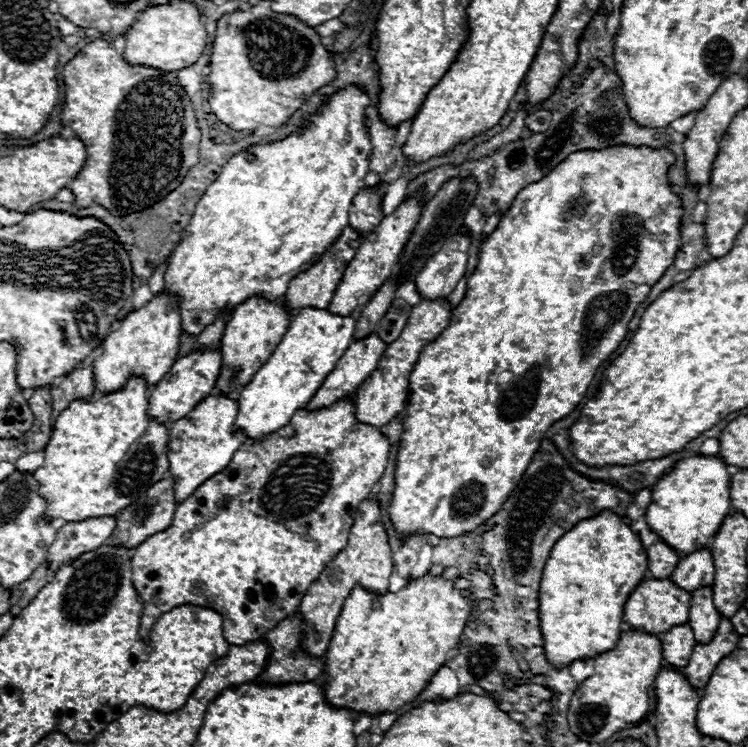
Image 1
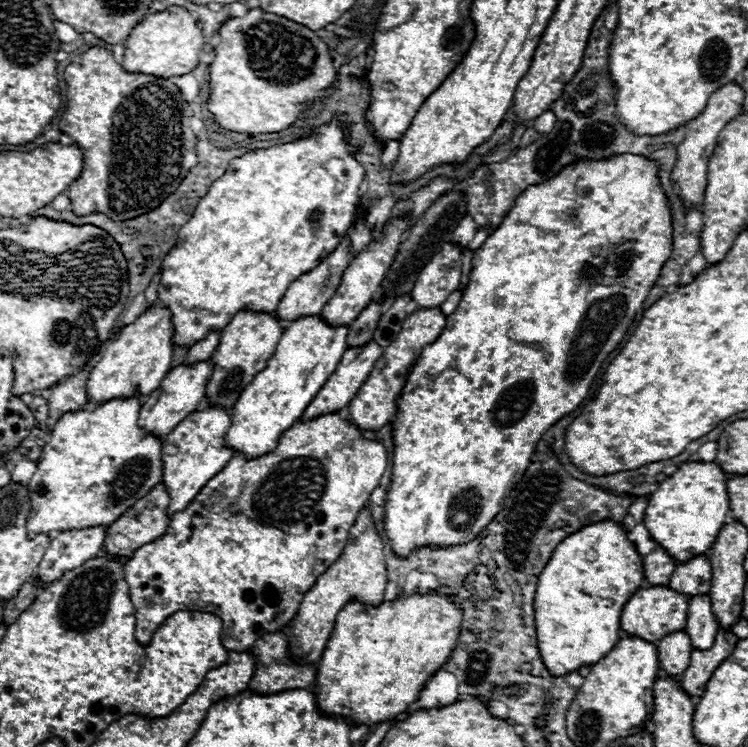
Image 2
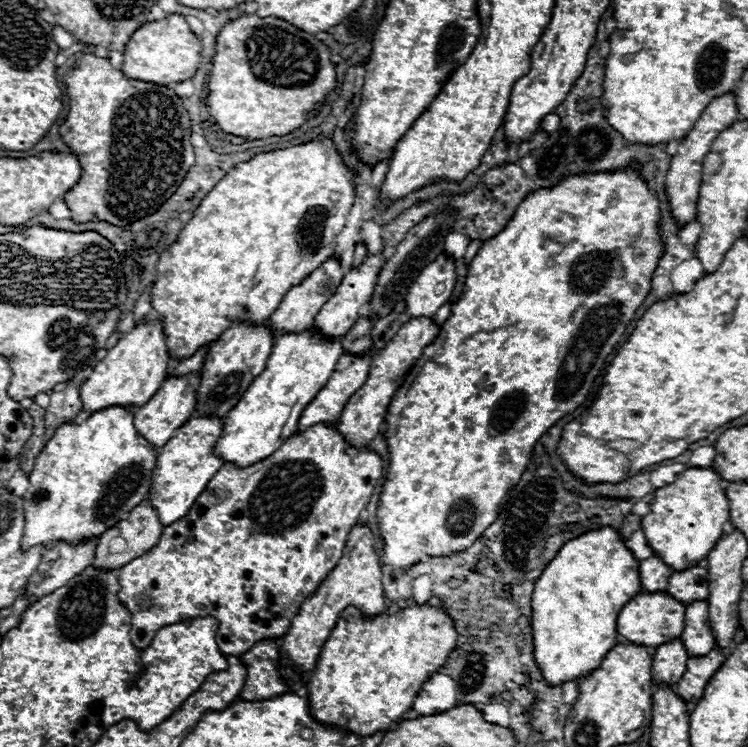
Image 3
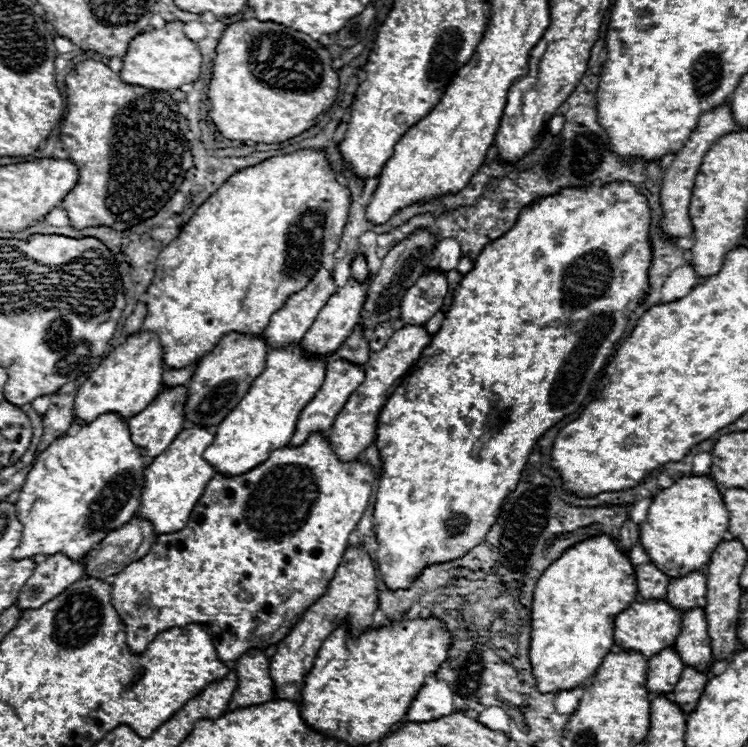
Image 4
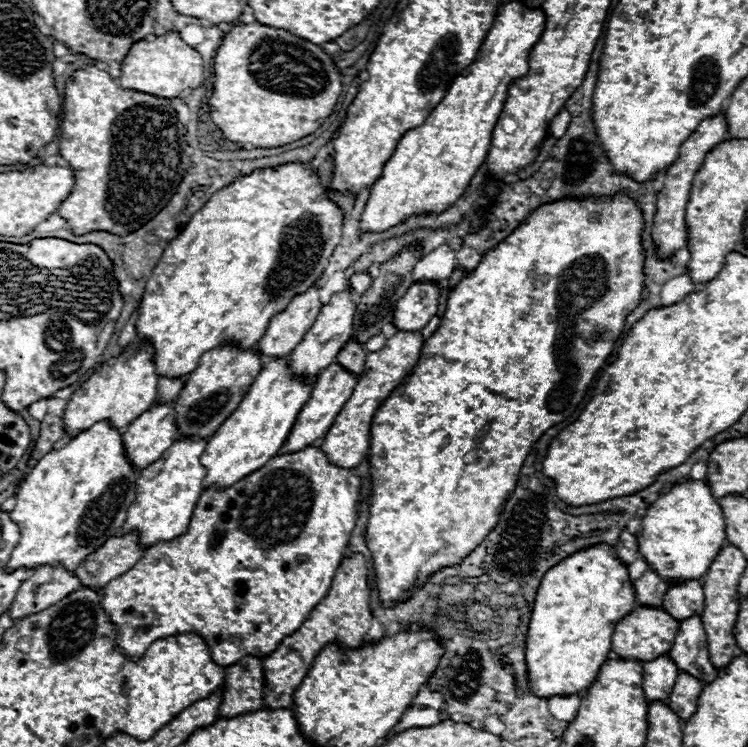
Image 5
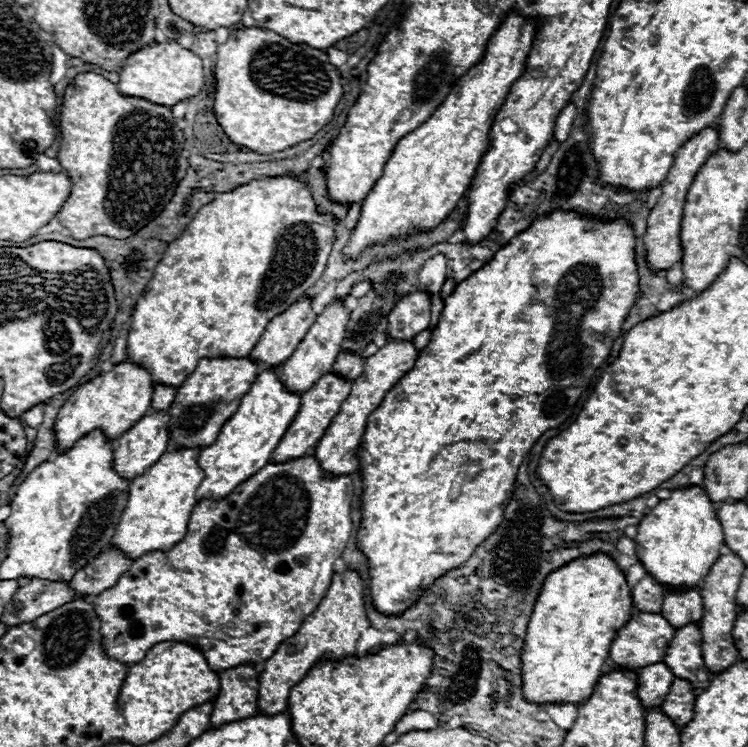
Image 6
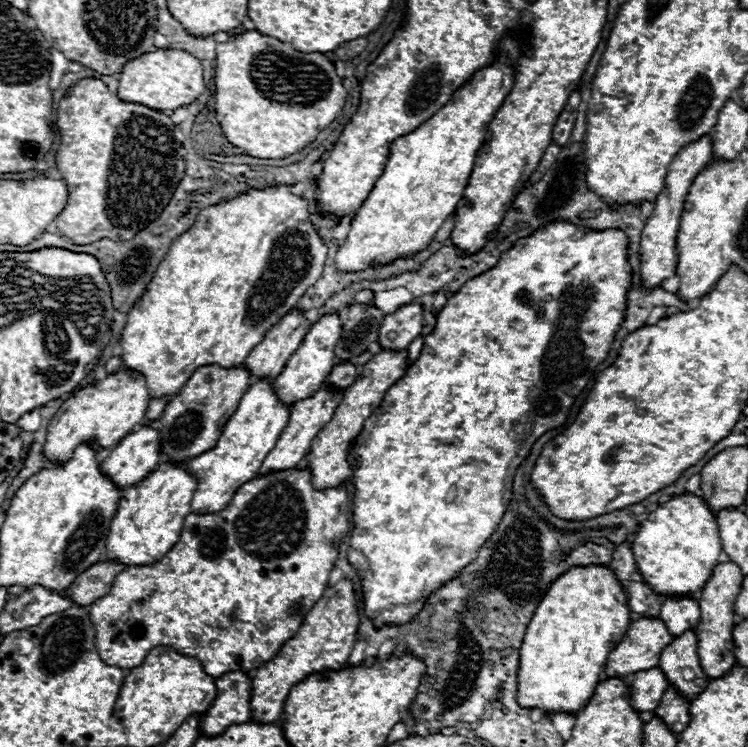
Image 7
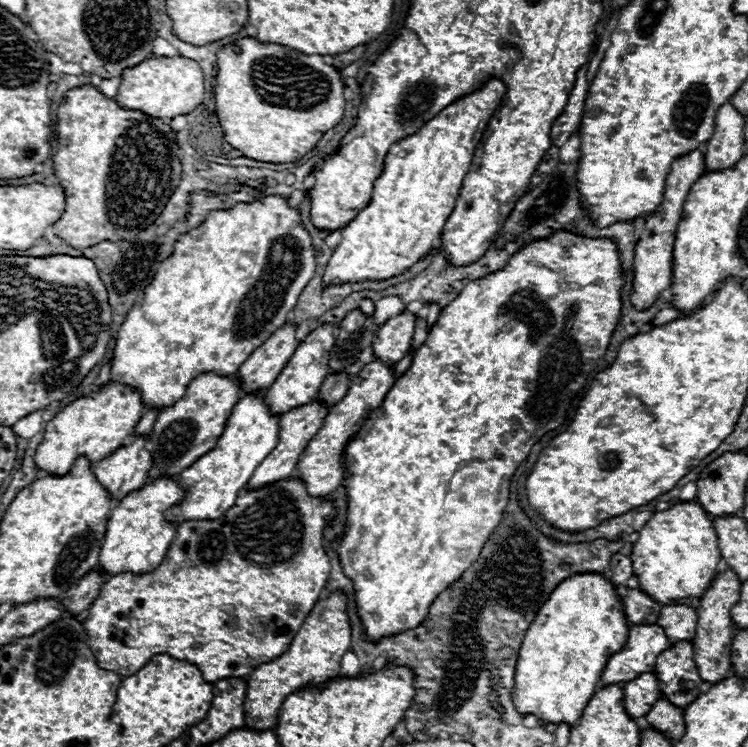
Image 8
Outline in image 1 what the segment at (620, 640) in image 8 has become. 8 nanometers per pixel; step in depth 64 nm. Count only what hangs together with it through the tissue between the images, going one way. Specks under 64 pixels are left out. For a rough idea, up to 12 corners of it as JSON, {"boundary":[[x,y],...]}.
{"boundary":[[612,512],[556,542],[538,614],[548,662],[612,650],[648,558]]}

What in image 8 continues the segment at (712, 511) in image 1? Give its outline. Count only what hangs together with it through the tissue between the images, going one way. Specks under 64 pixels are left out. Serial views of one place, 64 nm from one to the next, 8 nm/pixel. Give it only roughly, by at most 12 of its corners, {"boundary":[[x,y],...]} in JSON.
{"boundary":[[696,502],[656,512],[632,568],[662,606],[702,598],[718,572],[712,518]]}

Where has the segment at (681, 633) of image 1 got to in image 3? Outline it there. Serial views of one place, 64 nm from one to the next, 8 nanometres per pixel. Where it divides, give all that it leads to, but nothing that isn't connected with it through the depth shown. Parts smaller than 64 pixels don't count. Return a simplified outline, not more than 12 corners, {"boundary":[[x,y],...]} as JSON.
{"boundary":[[680,638],[652,654],[652,684],[674,686],[688,656]]}

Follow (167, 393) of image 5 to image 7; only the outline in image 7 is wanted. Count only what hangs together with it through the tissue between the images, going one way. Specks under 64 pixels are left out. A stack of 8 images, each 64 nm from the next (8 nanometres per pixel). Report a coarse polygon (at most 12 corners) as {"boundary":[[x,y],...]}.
{"boundary":[[168,398],[150,400],[144,422],[156,422]]}

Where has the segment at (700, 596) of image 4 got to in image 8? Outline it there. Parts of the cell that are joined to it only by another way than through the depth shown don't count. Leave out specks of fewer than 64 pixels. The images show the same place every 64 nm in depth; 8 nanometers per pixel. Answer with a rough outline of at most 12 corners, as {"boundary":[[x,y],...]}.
{"boundary":[[662,606],[658,624],[670,644],[692,642],[694,608]]}

